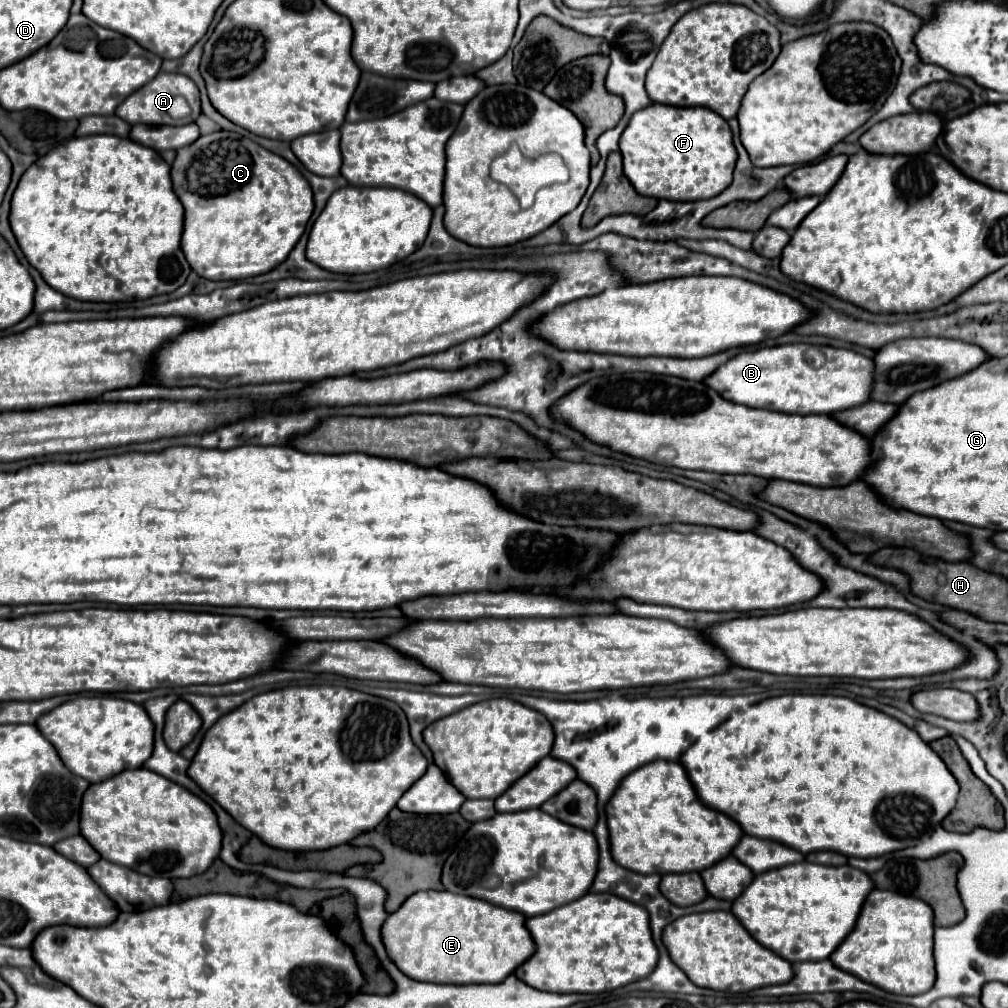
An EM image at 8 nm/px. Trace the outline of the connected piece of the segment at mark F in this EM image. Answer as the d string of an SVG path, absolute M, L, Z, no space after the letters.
M652 103L650 107L636 111L620 137L620 153L624 157L624 175L640 195L654 199L670 197L670 201L700 201L722 193L732 183L732 171L736 165L736 149L726 119L704 107L678 109Z

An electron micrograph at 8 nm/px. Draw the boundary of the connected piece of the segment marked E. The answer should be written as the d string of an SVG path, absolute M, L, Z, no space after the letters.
M418 891L384 921L382 943L394 965L416 981L456 985L500 983L534 953L534 943L524 921L524 915L518 915L516 911L502 911L492 903L482 903L480 899L470 899L466 895L450 895L448 891Z

